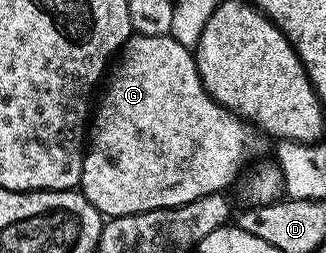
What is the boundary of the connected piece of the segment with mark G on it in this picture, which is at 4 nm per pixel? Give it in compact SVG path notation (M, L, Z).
M131 34L116 56L105 87L106 92L99 103L97 100L92 115L80 184L84 198L103 217L184 206L197 198L225 192L226 187L237 181L238 174L240 179L242 162L258 147L259 132L208 94L198 76L193 50L180 45L169 34L160 37Z

